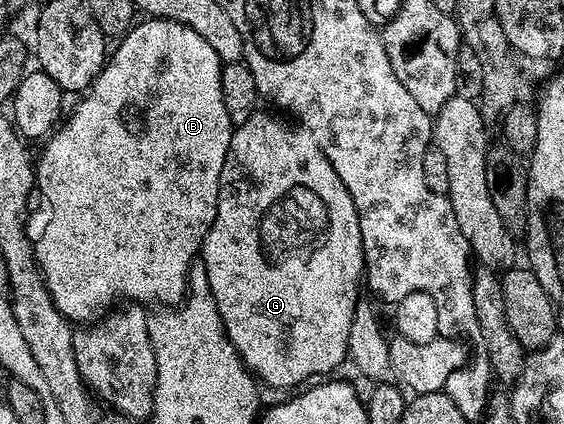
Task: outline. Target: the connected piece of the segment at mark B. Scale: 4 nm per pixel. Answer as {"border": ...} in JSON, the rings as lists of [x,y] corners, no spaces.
{"border":[[[148,17],[140,22],[137,22],[128,34],[117,42],[120,44],[117,45],[116,52],[113,55],[111,52],[107,56],[104,68],[100,70],[91,87],[83,92],[81,99],[84,100],[72,112],[69,110],[63,122],[43,140],[44,148],[40,151],[40,159],[38,155],[34,163],[34,187],[38,195],[40,191],[40,211],[33,210],[28,216],[26,224],[28,239],[32,242],[36,264],[44,274],[44,283],[48,287],[54,305],[63,313],[65,319],[76,325],[91,324],[94,317],[117,302],[116,298],[141,305],[164,303],[160,305],[168,309],[175,308],[185,298],[188,290],[188,271],[192,268],[192,264],[197,262],[204,246],[206,233],[216,220],[222,165],[226,161],[226,153],[230,149],[234,130],[230,113],[226,113],[226,101],[222,97],[220,58],[218,53],[214,53],[214,49],[210,49],[210,41],[198,37],[194,29],[178,21]]]}

